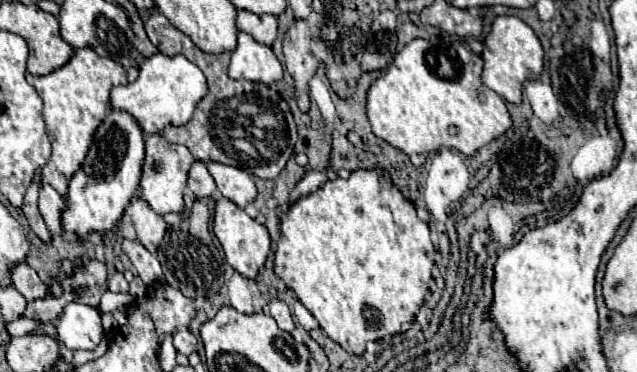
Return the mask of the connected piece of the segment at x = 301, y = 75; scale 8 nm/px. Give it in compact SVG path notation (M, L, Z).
M296 19L290 29L284 35L284 59L286 59L286 69L296 81L296 91L298 91L298 105L302 111L308 109L308 81L316 73L316 59L310 53L310 41L312 41L312 31L308 21Z

